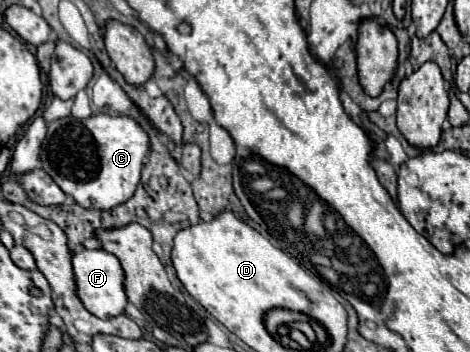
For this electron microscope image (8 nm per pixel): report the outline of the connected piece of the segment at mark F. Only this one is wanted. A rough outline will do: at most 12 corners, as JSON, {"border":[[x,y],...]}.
{"border":[[105,250],[73,256],[77,294],[97,318],[125,312],[125,272]]}

